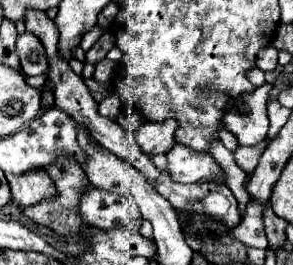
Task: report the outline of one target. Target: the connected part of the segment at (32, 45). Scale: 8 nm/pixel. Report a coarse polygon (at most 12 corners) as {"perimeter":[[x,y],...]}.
{"perimeter":[[34,34],[18,36],[16,52],[28,76],[48,74],[44,46]]}

